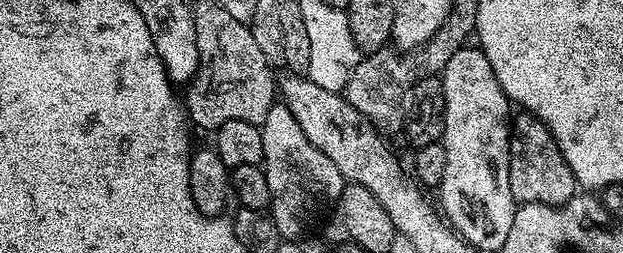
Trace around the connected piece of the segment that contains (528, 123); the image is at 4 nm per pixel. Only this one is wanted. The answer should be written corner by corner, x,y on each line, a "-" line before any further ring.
519,111
514,114
510,126
511,158
509,159
509,187
513,199
519,205
563,205
576,196
577,182
569,163
561,155
553,135
531,113

